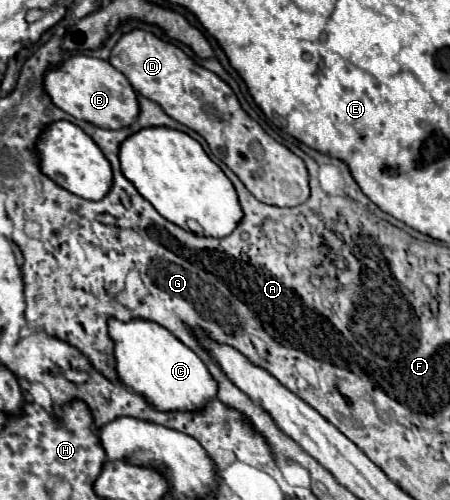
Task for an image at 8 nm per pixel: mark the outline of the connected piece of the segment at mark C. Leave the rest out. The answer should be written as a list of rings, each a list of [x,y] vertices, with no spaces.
[[[109,318],[109,338],[115,346],[115,370],[121,384],[143,396],[155,410],[199,412],[217,396],[219,386],[205,362],[157,322],[145,318],[121,322],[117,318]]]

